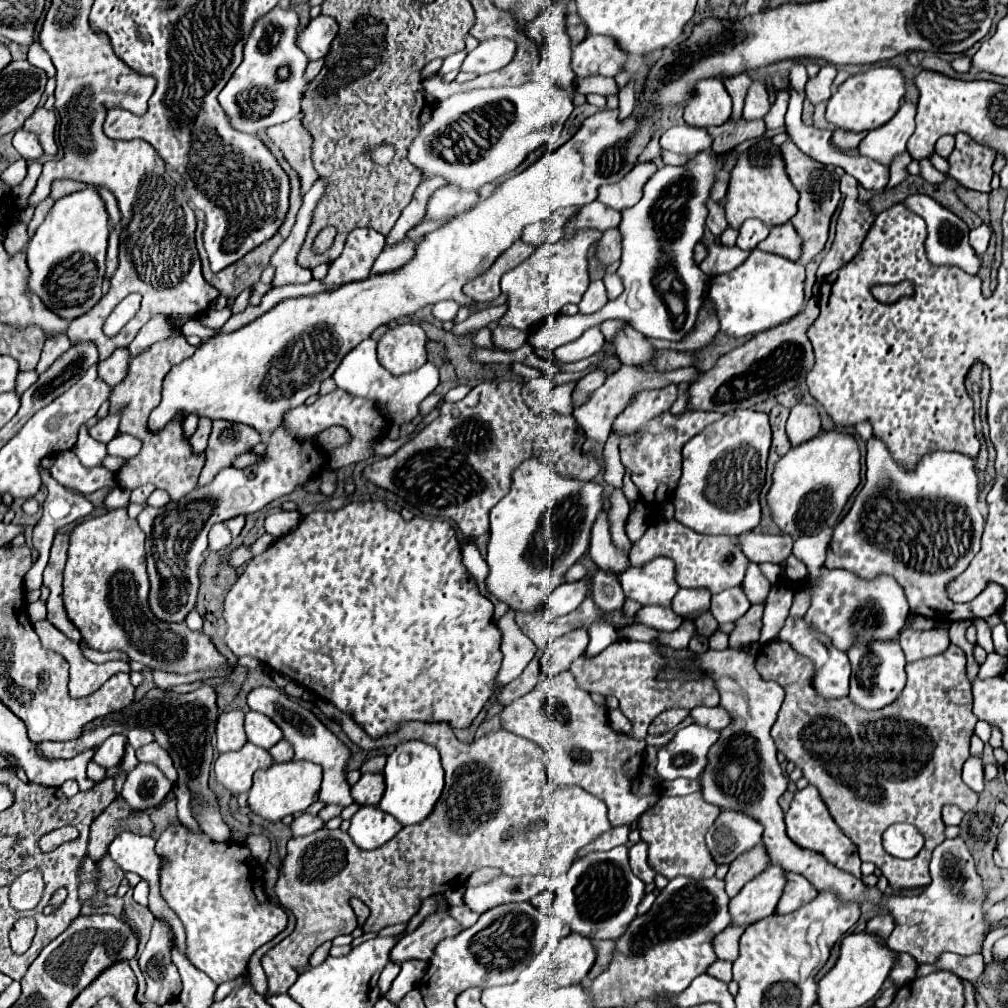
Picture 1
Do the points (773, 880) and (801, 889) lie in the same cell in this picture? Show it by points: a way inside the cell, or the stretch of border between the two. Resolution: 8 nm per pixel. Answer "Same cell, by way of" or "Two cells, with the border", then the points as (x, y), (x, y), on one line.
Two cells, with the border (776, 913), (776, 907), (779, 903), (779, 898), (781, 898), (782, 896), (783, 888), (786, 887), (786, 871)

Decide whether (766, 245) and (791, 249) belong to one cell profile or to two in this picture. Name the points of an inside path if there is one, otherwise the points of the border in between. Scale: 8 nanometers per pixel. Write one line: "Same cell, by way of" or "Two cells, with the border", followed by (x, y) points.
Same cell, by way of (780, 242)

